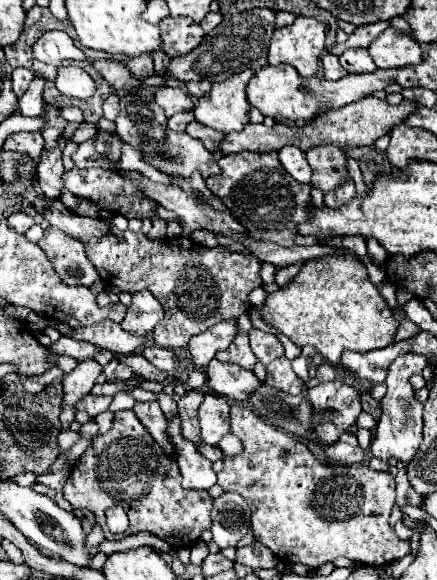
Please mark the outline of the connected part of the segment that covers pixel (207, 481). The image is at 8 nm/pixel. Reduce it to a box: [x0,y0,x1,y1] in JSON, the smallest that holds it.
[168,417,216,491]

